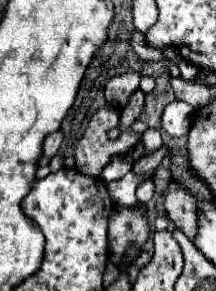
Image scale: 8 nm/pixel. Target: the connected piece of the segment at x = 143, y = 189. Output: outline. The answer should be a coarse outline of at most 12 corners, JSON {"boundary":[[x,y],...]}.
{"boundary":[[153,181],[141,183],[136,190],[139,202],[146,204],[155,193]]}

